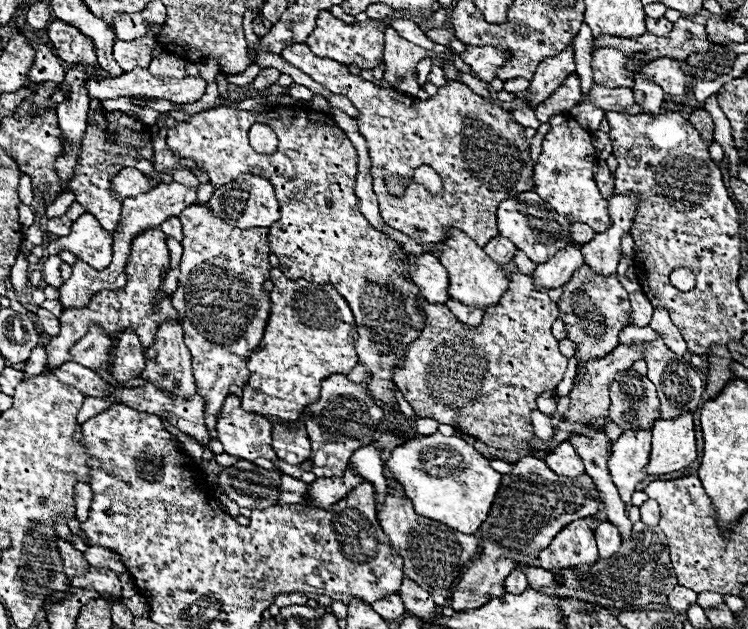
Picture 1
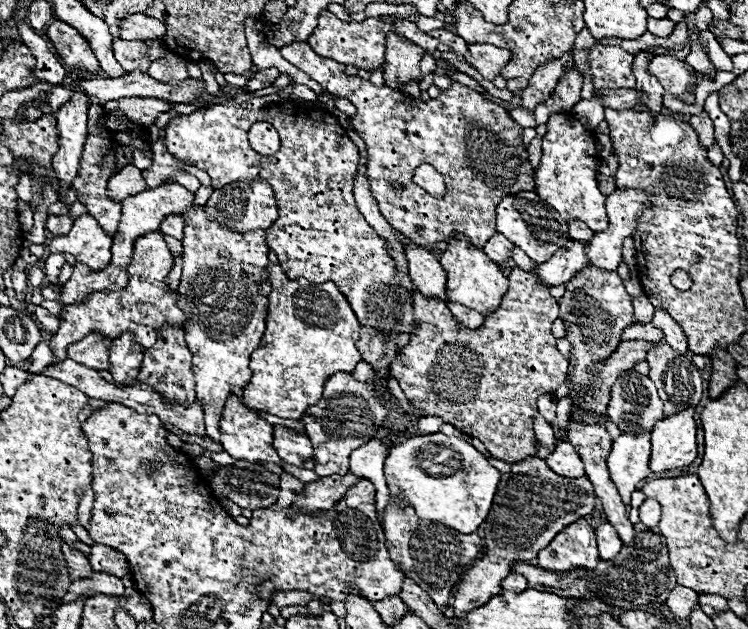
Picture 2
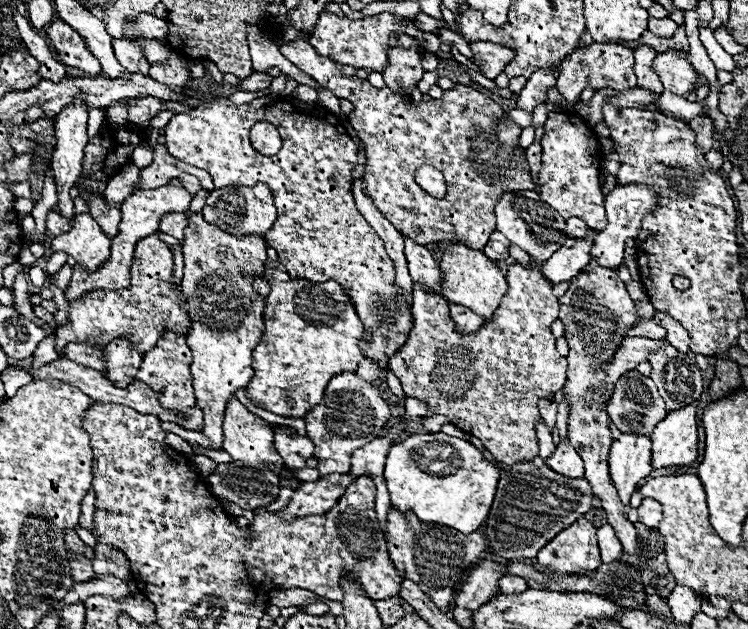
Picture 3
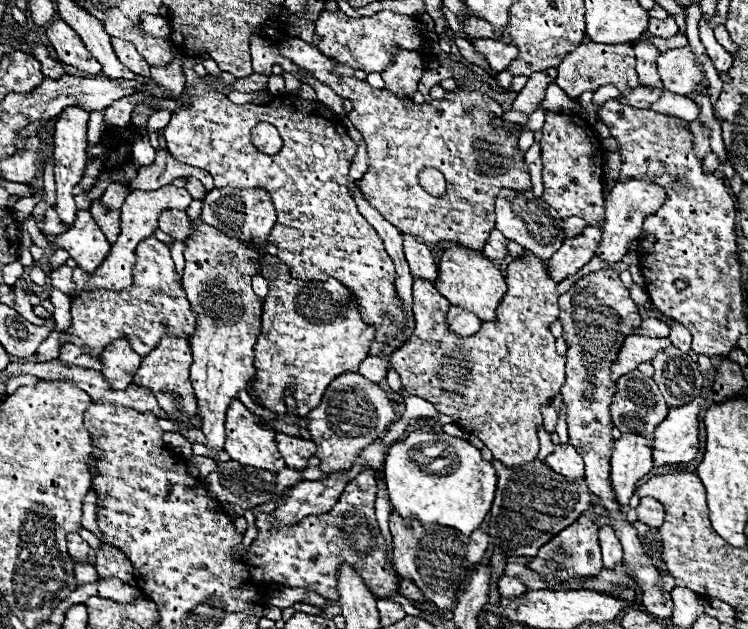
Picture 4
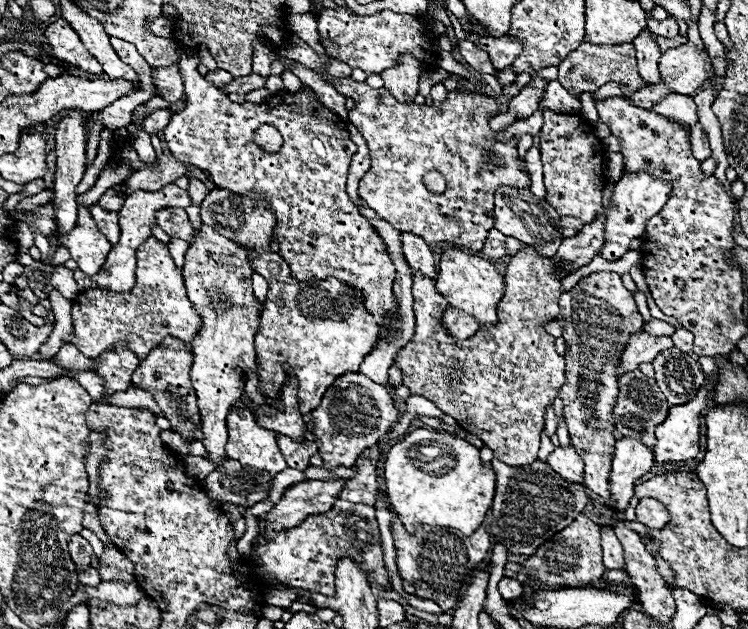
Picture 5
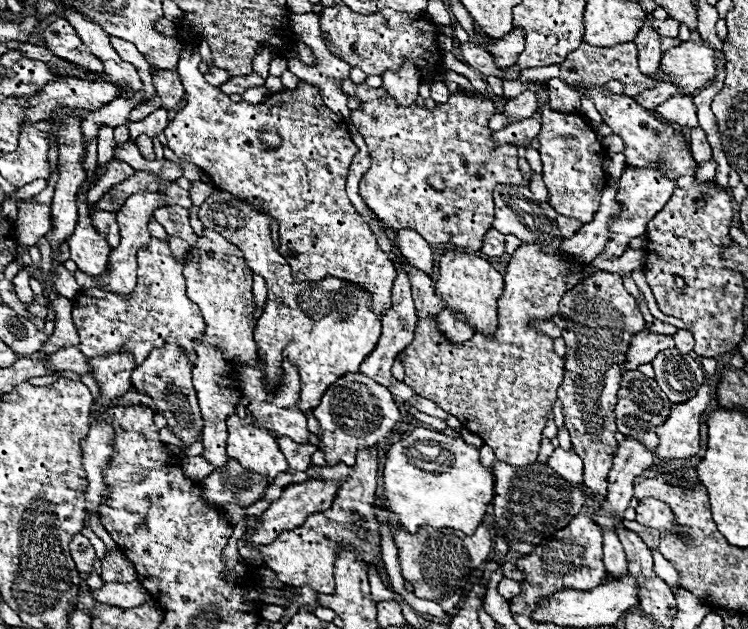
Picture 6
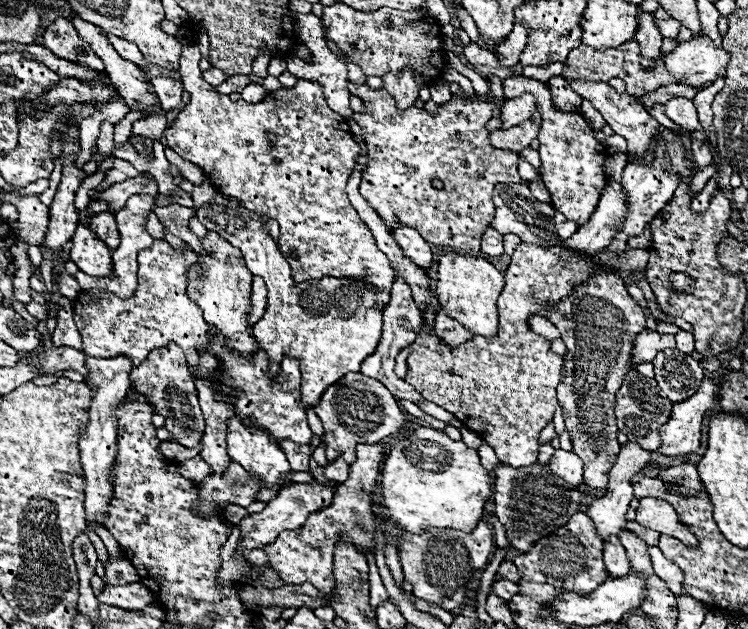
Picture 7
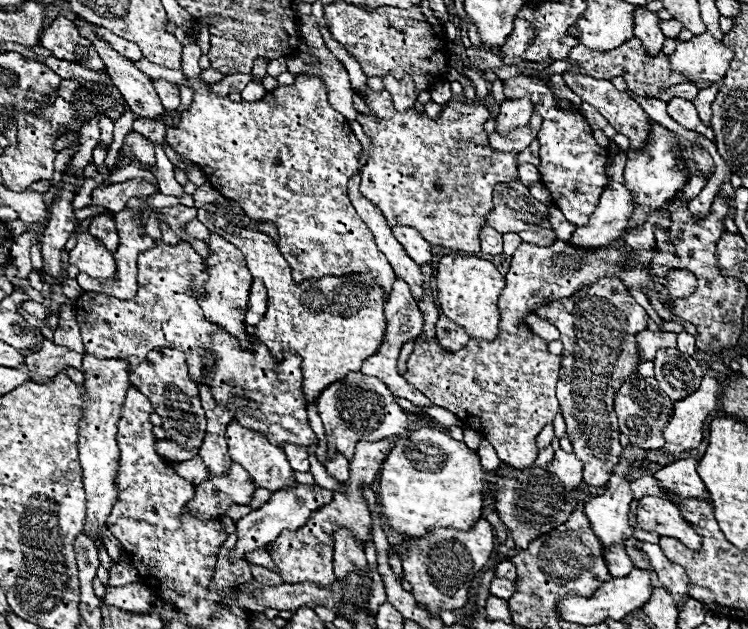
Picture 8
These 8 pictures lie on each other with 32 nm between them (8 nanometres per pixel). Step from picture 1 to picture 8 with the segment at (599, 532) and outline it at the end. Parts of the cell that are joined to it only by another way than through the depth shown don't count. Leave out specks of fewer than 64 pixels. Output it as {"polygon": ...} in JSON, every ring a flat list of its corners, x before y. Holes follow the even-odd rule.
{"polygon":[[610,546,606,552,604,552,604,560,606,560,606,566,612,574,612,578,618,578,618,576,626,576,634,566,624,550,624,546]]}

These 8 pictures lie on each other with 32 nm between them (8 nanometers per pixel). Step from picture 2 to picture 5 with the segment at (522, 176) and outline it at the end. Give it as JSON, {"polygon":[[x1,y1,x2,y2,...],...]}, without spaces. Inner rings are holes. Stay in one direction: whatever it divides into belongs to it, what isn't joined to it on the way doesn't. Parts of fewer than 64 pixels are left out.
{"polygon":[[292,36,286,46,280,48,280,56,298,62,304,68,316,70,326,82,330,82,342,96,354,100,354,108,350,110,350,122,362,132,370,150,370,170,360,180,360,198,374,208,386,222,402,232,412,232,424,238,426,244,452,242,456,246,466,246,470,250,482,250,484,240,494,224,494,194,500,186,512,188,530,188,528,172,522,166,518,152,506,152,506,148,514,150,516,140,502,140,500,132,494,132,488,122,494,114,500,114,500,106,496,100,470,90,454,90,448,92,444,102,434,102,432,106,412,106,398,102,386,88,370,88,366,82,356,82,352,78,334,78,324,74,326,58,314,52,304,40],[428,170,438,170,446,178,446,192,432,194,422,184,422,174]]}

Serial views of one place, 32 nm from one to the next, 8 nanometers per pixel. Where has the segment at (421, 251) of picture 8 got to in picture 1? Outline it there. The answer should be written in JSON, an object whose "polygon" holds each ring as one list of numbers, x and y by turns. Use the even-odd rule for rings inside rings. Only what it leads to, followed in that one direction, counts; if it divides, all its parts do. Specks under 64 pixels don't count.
{"polygon":[[432,254,422,256,410,256,414,260,412,264,412,280,418,284,424,298,432,304,446,304,448,296,448,276,446,268,438,262]]}

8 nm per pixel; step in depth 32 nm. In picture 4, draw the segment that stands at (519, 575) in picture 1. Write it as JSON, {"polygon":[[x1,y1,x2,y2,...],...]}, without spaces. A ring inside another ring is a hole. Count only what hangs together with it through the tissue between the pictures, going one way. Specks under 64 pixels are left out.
{"polygon":[[502,576,498,580,498,590,502,596,520,596,522,592,526,592,526,586,520,578,510,578,510,576]]}

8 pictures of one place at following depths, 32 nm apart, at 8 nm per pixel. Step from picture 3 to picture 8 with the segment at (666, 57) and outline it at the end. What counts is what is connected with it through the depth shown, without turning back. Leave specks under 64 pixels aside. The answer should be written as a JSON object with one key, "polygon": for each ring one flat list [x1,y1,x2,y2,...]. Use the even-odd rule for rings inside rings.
{"polygon":[[708,32,692,36,688,42,678,42,674,54,668,56,672,72,682,72,688,82,700,86,704,82,716,82,726,74,732,60,732,50,722,42,716,42]]}

